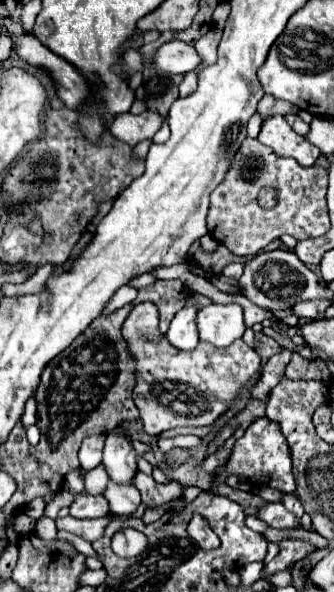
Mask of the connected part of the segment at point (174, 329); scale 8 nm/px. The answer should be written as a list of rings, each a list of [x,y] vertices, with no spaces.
[[[185,306],[185,308],[179,310],[179,312],[175,314],[175,318],[171,320],[165,338],[167,338],[169,344],[175,346],[177,350],[189,352],[189,350],[195,350],[195,346],[199,344],[197,328],[195,328],[195,314],[197,314],[197,308]]]

